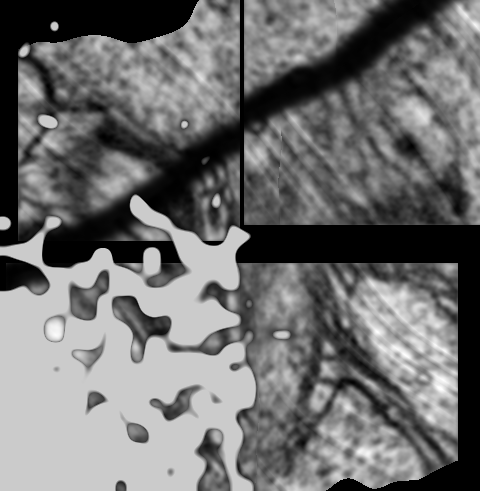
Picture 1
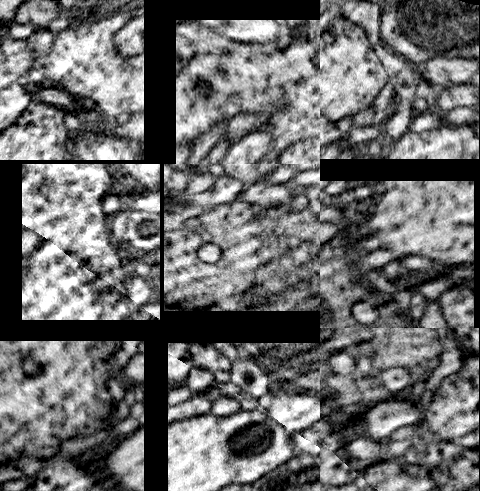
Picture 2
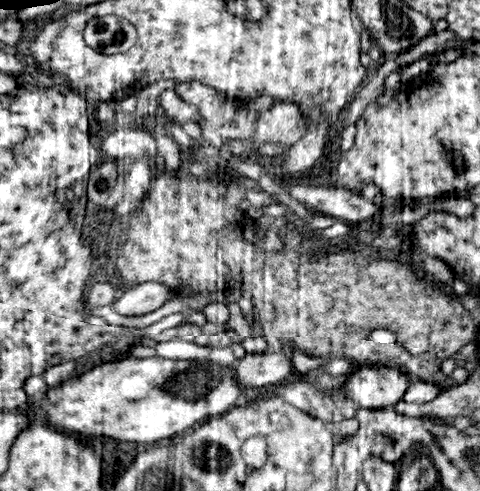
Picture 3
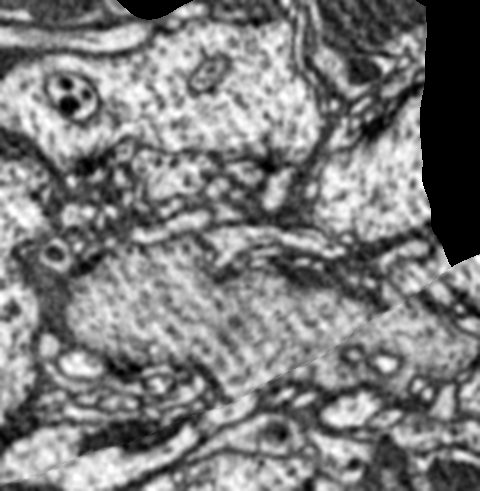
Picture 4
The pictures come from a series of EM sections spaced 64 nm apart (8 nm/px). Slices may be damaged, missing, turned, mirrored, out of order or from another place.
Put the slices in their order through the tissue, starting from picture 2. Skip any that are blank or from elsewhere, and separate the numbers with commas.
2, 1, 4, 3

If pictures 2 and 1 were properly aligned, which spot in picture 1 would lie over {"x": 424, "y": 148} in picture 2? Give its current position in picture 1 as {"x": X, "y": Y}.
{"x": 430, "y": 311}

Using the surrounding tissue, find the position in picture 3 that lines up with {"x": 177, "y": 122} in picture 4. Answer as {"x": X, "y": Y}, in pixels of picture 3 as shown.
{"x": 227, "y": 52}

